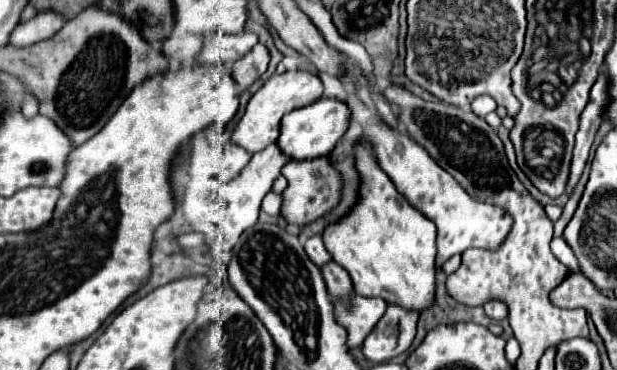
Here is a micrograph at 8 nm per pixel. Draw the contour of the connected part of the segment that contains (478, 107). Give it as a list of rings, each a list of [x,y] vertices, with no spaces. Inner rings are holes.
[[[483,94],[483,96],[479,96],[479,98],[475,98],[475,100],[473,100],[471,108],[473,108],[473,112],[475,112],[477,116],[485,118],[489,112],[493,112],[493,110],[497,108],[497,102],[495,102],[491,96]]]

